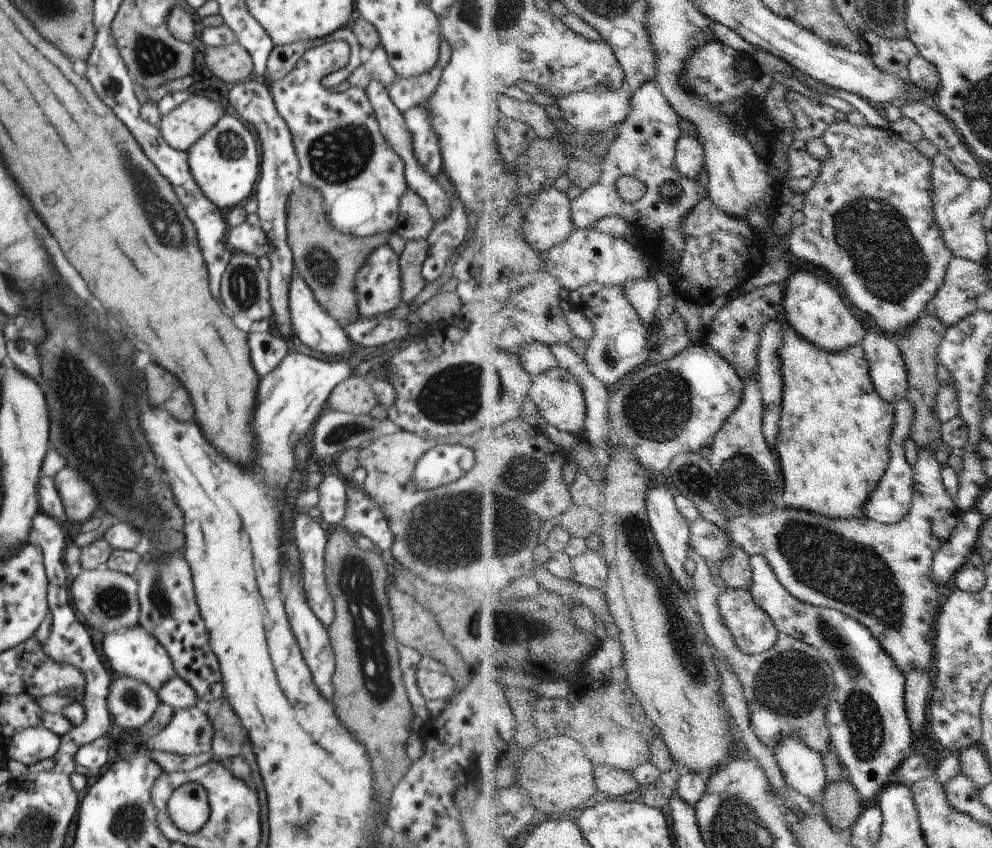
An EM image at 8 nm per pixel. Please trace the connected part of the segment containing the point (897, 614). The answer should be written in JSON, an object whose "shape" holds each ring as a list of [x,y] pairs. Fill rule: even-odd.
{"shape":[[[921,448],[920,461],[915,467],[916,493],[911,514],[899,524],[890,525],[864,517],[838,520],[827,515],[796,510],[782,504],[777,510],[763,516],[736,517],[731,520],[731,534],[751,556],[766,556],[777,576],[786,588],[800,598],[815,606],[831,607],[862,622],[885,650],[894,658],[898,667],[905,673],[926,671],[932,660],[932,620],[938,610],[940,590],[933,582],[931,567],[934,554],[946,544],[946,540],[958,526],[958,518],[963,511],[948,494],[941,478],[941,465],[932,451]]]}

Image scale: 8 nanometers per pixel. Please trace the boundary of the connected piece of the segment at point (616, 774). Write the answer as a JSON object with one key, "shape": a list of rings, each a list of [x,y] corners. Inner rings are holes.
{"shape":[[[601,765],[597,768],[596,774],[599,792],[611,796],[626,796],[626,794],[633,794],[641,788],[641,783],[634,771]]]}

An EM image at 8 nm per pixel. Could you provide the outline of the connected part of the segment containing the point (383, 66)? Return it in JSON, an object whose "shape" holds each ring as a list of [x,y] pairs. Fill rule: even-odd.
{"shape":[[[378,46],[372,51],[372,56],[356,68],[348,78],[352,87],[359,87],[365,90],[370,82],[380,82],[382,85],[390,85],[397,75],[388,61],[383,47]]]}

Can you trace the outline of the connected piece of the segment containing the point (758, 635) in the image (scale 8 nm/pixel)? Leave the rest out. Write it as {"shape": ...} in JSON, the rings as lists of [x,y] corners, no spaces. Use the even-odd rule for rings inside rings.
{"shape":[[[726,587],[719,601],[719,608],[727,628],[733,633],[738,647],[747,654],[764,653],[774,649],[780,641],[781,631],[774,620],[757,604],[750,589],[732,589]]]}

